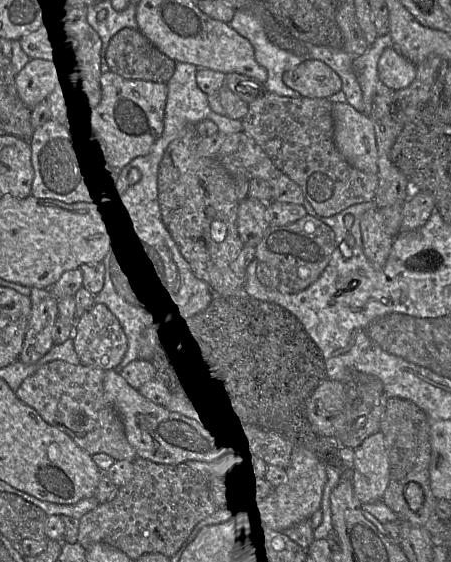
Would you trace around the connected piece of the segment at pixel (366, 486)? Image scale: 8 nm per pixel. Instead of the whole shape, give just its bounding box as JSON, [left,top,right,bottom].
[352,431,389,503]

